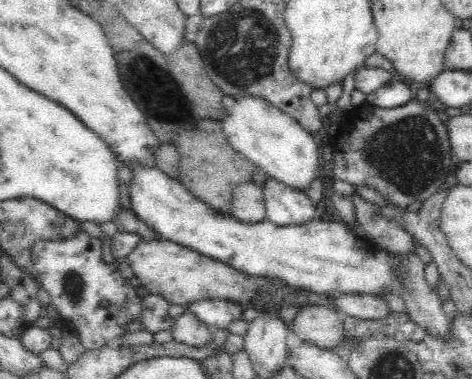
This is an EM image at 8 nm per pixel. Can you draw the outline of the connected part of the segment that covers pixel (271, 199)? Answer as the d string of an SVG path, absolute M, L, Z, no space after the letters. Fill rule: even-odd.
M268 177L262 188L266 220L276 227L306 225L313 221L316 208L304 192Z

